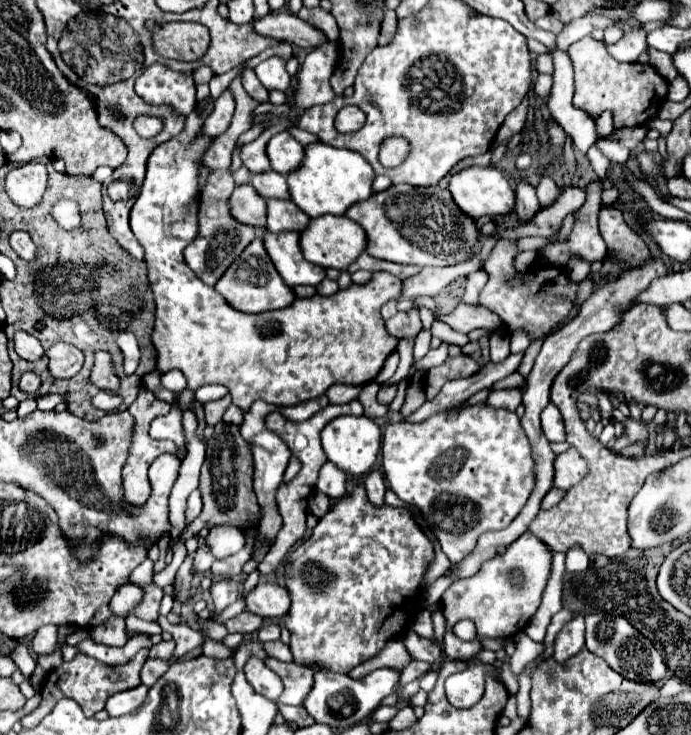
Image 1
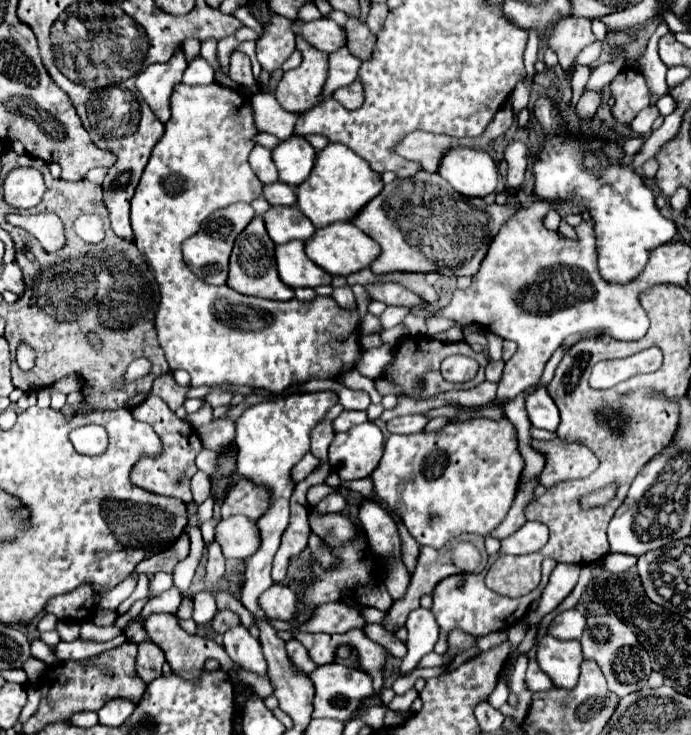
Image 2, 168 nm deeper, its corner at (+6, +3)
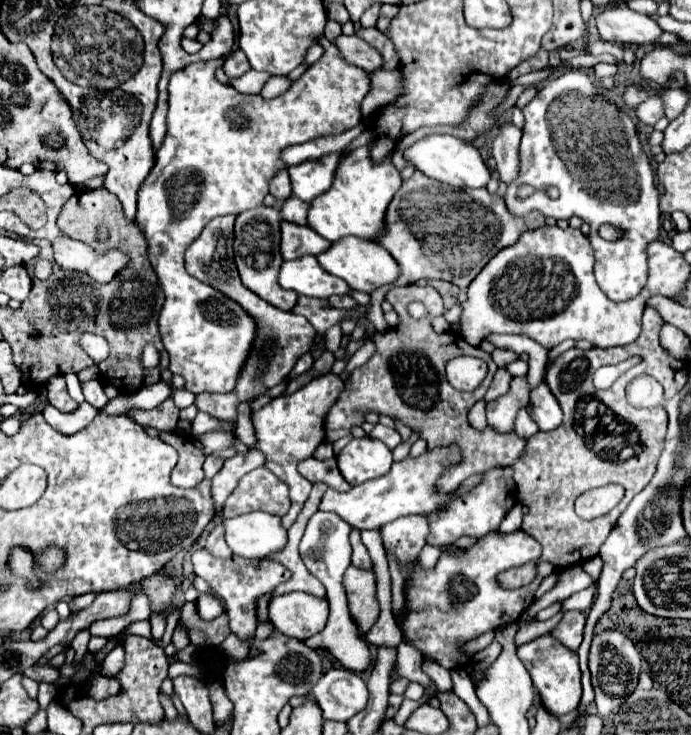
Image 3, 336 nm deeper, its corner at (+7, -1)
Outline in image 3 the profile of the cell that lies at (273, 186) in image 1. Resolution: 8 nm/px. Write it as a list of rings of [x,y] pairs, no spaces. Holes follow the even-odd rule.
[[[296,196],[288,198],[282,202],[280,210],[282,210],[282,220],[286,222],[292,222],[292,224],[300,224],[300,226],[308,226],[308,220],[306,220],[306,212],[308,212],[310,204],[298,200]]]

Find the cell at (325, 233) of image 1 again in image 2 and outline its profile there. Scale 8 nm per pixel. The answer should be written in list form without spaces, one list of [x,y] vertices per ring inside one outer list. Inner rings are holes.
[[[353,222],[351,224],[331,224],[331,228],[317,228],[313,240],[305,244],[307,256],[329,274],[347,276],[351,272],[367,268],[379,256],[379,244],[361,232]]]

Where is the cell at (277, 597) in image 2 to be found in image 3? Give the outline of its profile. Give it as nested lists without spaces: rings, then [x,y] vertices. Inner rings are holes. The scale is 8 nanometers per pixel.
[[[306,592],[276,596],[268,606],[268,616],[278,632],[306,640],[326,626],[328,600]]]

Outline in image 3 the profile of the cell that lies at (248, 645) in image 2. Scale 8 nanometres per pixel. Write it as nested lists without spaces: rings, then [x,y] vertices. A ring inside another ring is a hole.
[[[200,548],[192,554],[192,566],[194,574],[202,576],[214,592],[218,592],[226,604],[228,604],[228,616],[230,616],[230,628],[242,638],[252,638],[258,618],[256,618],[256,600],[258,596],[264,596],[278,588],[278,584],[290,580],[290,570],[282,566],[278,560],[262,558],[262,560],[250,560],[242,556],[230,556],[228,560],[218,560],[216,556],[210,556],[206,548]]]

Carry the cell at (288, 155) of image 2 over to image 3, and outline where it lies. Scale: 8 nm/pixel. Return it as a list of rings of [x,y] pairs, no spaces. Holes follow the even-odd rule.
[[[328,154],[328,156],[322,156],[320,160],[290,166],[288,174],[292,180],[294,196],[310,204],[316,196],[320,196],[322,192],[328,192],[334,182],[338,162],[340,162],[340,154]]]

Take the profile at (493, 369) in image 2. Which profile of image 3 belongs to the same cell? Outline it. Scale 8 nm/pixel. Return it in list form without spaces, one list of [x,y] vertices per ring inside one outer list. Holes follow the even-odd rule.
[[[498,370],[496,376],[494,376],[494,380],[492,380],[490,390],[488,390],[486,396],[484,396],[484,400],[486,400],[486,402],[492,402],[492,400],[504,396],[504,394],[510,390],[510,380],[512,380],[512,376],[510,376],[506,370]]]

